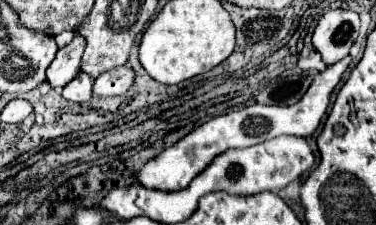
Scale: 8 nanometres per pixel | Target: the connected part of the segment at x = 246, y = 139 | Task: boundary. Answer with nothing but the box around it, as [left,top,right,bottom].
[138,57,352,191]

